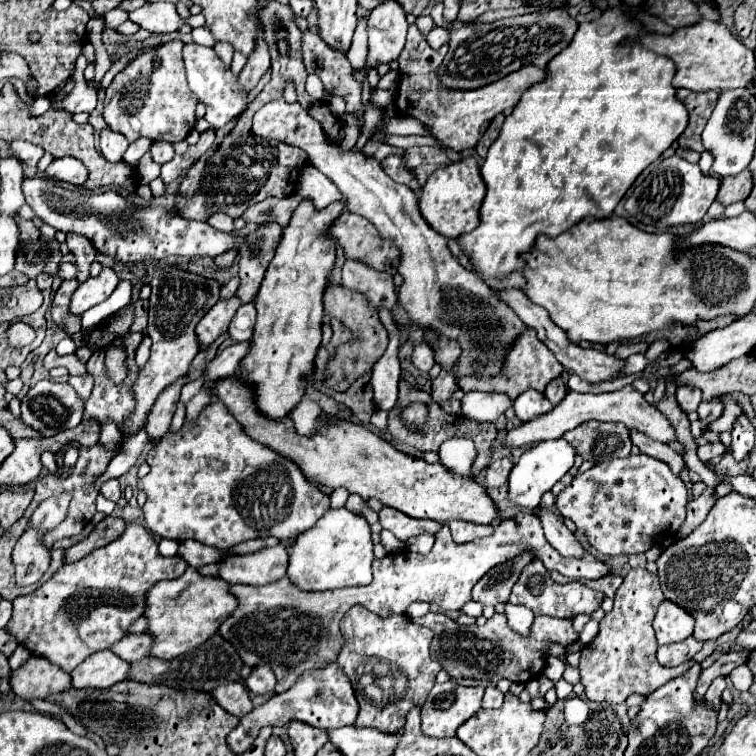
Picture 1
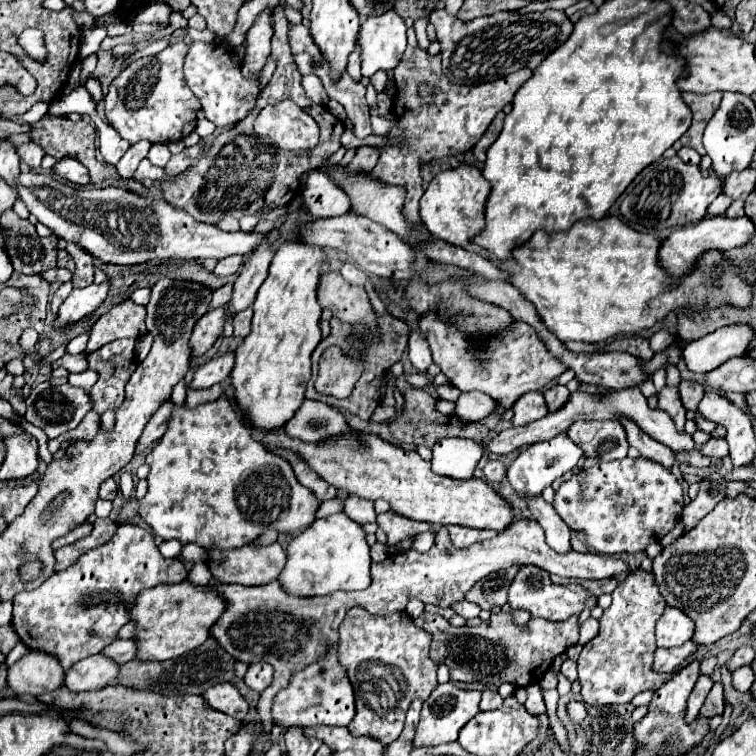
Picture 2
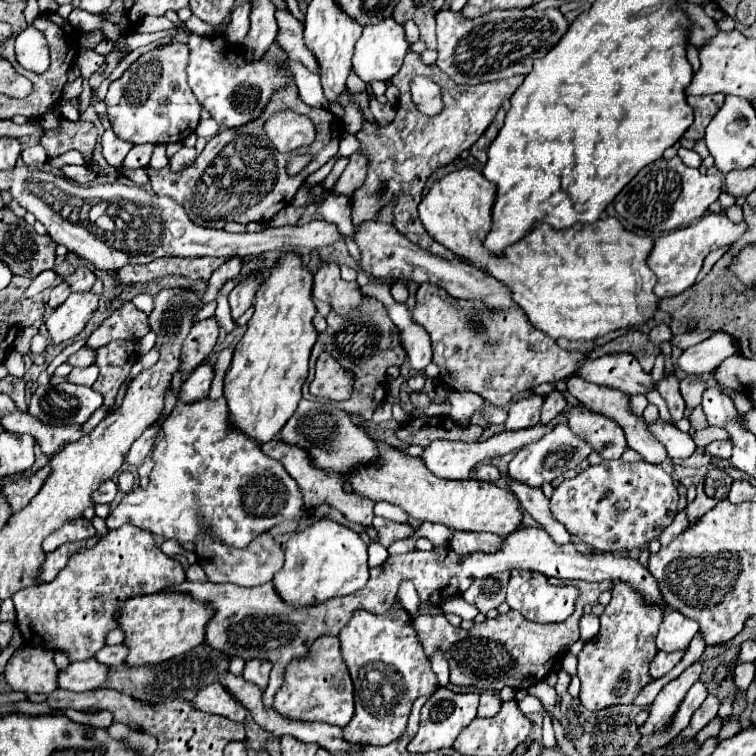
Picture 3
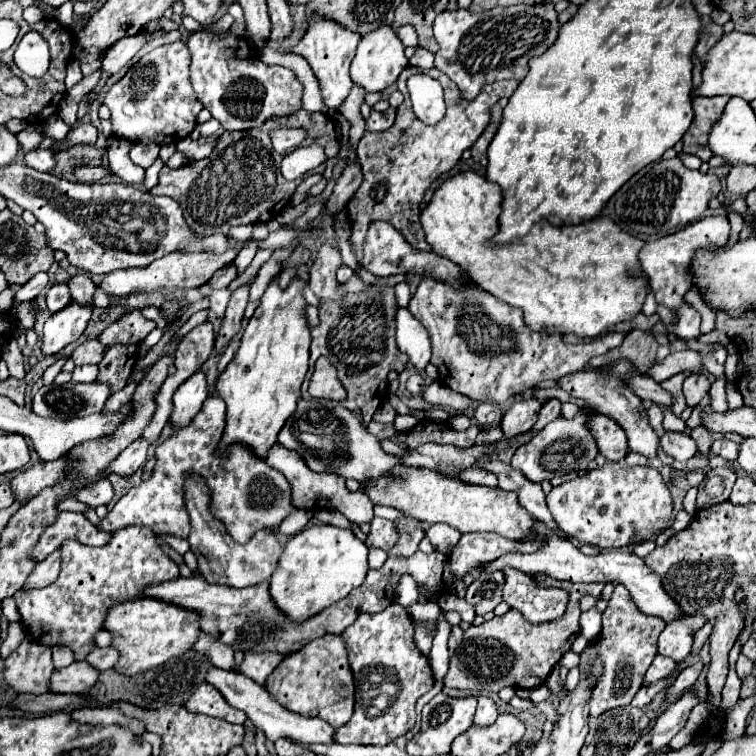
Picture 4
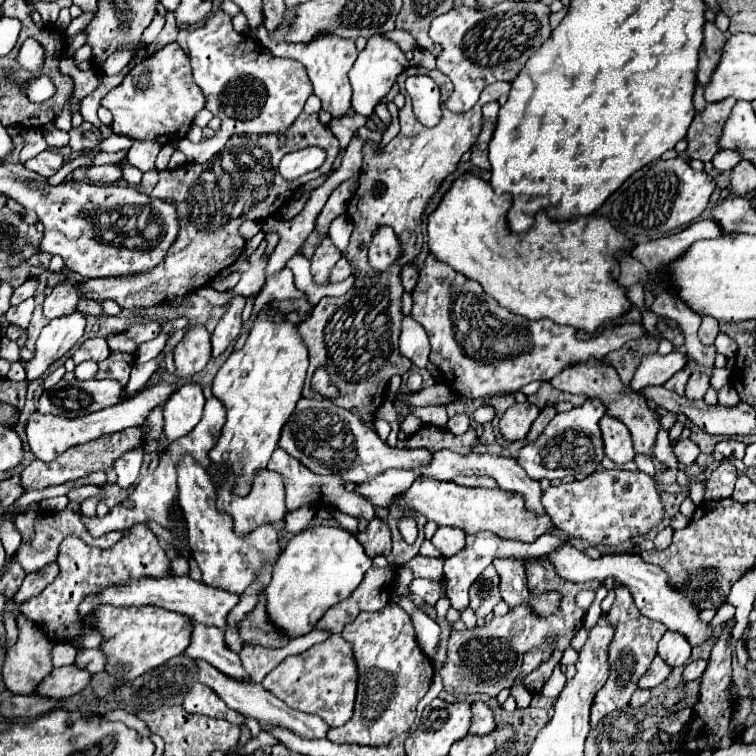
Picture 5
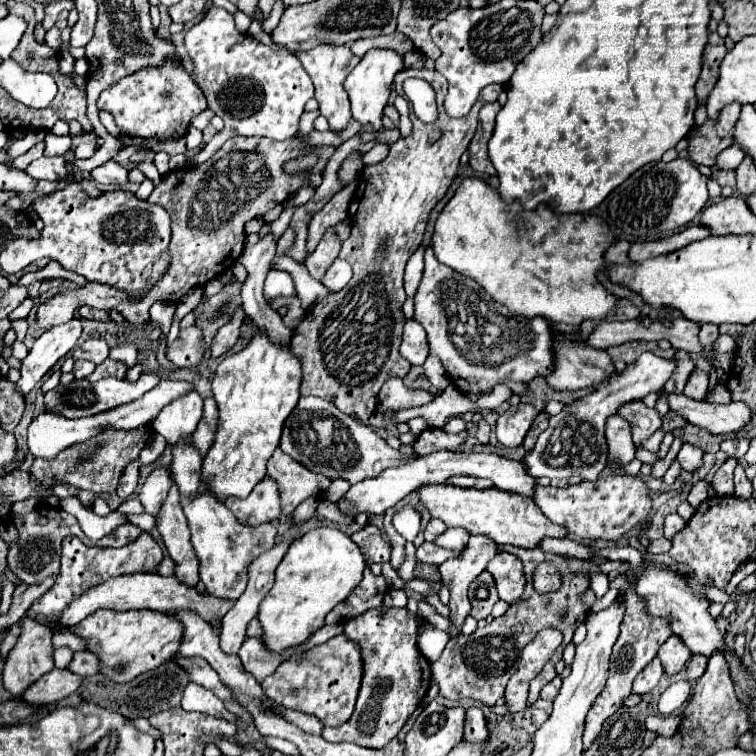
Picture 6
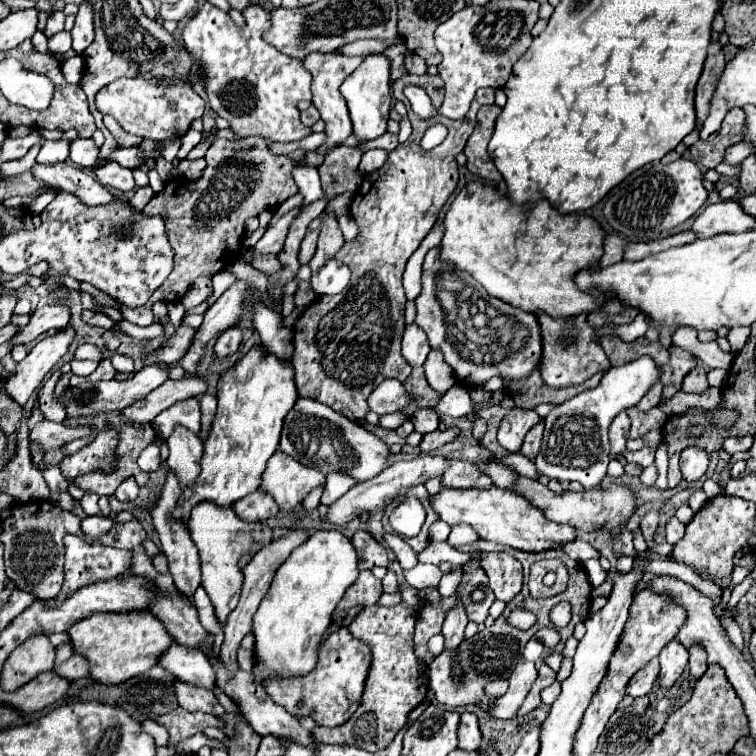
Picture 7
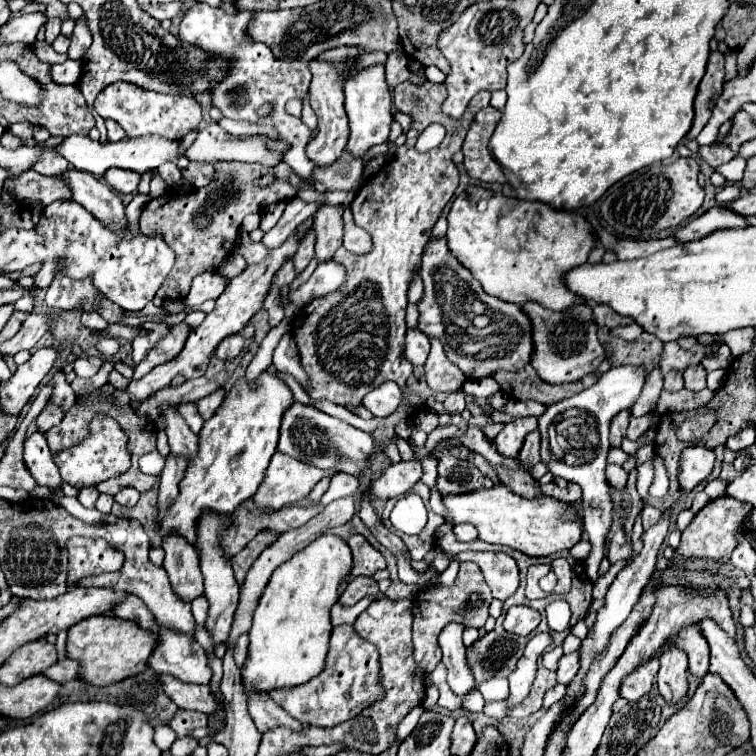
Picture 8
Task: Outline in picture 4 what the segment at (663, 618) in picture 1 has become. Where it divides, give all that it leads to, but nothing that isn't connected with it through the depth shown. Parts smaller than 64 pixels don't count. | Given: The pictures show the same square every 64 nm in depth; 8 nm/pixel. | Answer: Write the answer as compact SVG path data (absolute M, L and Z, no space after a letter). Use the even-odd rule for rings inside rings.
M702 614L684 618L680 622L670 622L658 640L658 654L668 656L676 662L684 662L692 652L692 634L696 628L702 628L706 618Z

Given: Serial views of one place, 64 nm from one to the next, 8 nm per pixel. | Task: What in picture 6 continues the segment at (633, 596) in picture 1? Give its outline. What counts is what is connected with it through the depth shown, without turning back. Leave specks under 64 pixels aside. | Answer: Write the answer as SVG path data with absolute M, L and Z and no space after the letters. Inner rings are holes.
M634 590L624 592L624 604L626 604L626 614L624 614L624 622L620 626L622 632L620 632L620 636L614 644L614 652L610 656L608 682L606 682L604 690L598 694L598 698L594 700L592 708L588 710L588 716L586 716L586 730L582 734L584 752L594 744L594 740L600 734L602 724L608 720L608 716L612 716L624 704L624 700L630 696L630 688L632 688L634 678L656 656L662 642L666 642L666 638L672 636L670 622L664 618L654 618L652 614L646 614L646 602L642 602L642 598L638 598L638 594L634 594Z

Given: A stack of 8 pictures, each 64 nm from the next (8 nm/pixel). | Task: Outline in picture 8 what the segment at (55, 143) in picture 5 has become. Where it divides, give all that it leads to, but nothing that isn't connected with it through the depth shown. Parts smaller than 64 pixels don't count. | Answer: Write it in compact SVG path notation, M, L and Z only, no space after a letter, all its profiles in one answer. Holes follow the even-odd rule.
M46 146L40 162L36 162L34 170L42 176L62 176L66 170L70 170L70 164L62 160L58 154L54 154L52 146Z

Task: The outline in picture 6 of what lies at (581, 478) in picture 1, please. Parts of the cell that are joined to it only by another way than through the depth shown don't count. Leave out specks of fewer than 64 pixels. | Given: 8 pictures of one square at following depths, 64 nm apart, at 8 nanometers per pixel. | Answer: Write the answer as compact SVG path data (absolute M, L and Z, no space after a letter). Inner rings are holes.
M600 476L596 482L580 482L566 488L534 486L534 502L554 524L564 526L570 534L594 540L616 540L636 526L642 526L650 514L650 496L646 484L634 476Z

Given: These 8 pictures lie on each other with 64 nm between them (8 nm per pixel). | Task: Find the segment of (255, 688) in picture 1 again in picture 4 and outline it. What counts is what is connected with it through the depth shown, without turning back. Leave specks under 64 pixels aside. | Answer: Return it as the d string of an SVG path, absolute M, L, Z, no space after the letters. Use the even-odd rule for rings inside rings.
M246 652L240 664L240 672L258 684L264 684L268 674L282 662L284 656L286 654L278 652Z

